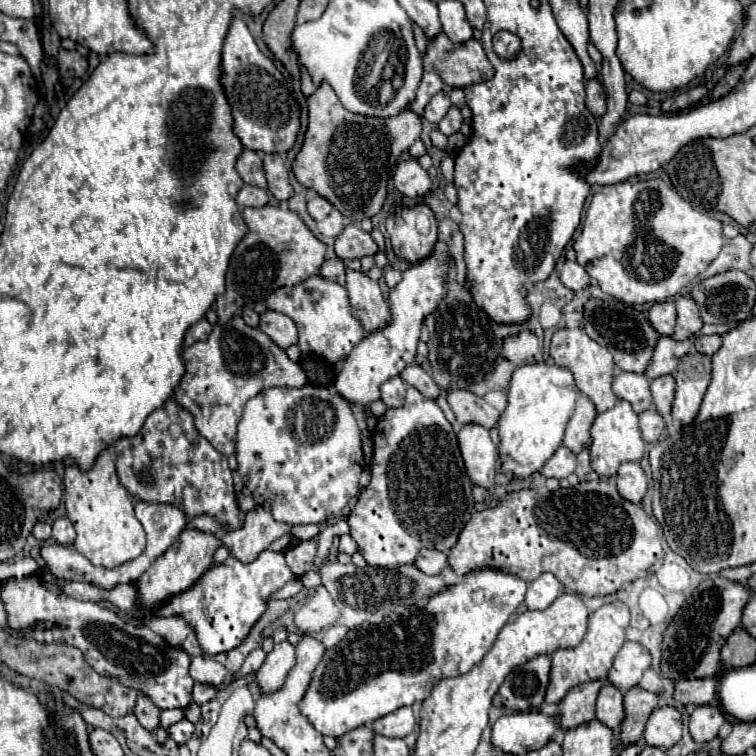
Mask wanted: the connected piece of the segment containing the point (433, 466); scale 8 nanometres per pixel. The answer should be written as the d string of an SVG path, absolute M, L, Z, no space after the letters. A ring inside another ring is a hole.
M407 386L405 404L387 410L379 418L371 442L371 482L361 490L349 514L351 536L359 544L361 556L371 566L397 568L413 564L417 552L425 546L449 552L473 514L473 484L465 472L457 436L443 410L435 400ZM435 528L437 536L425 540L423 534L431 534L429 530L435 532Z

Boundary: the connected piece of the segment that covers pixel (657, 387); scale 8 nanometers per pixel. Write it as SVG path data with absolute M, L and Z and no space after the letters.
M671 374L659 376L651 382L651 392L653 392L653 404L659 414L669 416L671 414L671 404L675 398L675 378Z

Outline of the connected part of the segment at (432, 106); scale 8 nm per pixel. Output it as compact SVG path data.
M441 90L441 92L435 94L435 96L431 98L431 102L425 106L425 114L423 114L423 118L427 118L429 122L437 124L437 122L447 114L449 108L451 108L449 94L447 94L447 90Z

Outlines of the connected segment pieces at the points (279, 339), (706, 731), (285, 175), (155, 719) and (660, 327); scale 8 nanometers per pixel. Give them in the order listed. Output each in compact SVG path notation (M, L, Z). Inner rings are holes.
M267 310L265 314L261 314L259 328L283 350L297 344L297 326L289 316L281 312Z
M695 706L689 718L689 730L693 740L697 742L709 742L719 734L719 728L725 722L725 714L721 712L719 706Z
M261 154L263 170L267 178L267 188L277 200L287 200L293 196L293 188L289 184L289 172L279 154Z
M139 696L137 698L137 706L135 706L135 716L137 716L137 720L139 720L139 724L143 726L143 728L147 728L149 732L153 732L153 730L157 730L159 728L159 708L147 698L147 696Z
M667 300L667 302L661 302L661 304L653 304L651 310L649 310L649 322L653 324L653 328L661 336L671 336L675 322L677 322L675 302Z

